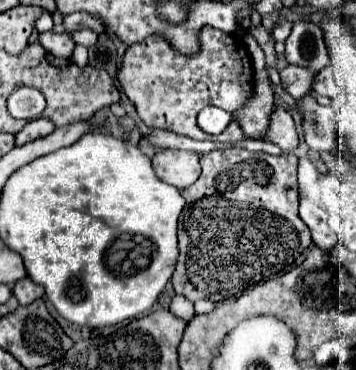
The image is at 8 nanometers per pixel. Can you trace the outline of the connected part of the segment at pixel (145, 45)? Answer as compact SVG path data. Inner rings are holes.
M203 26L199 34L199 52L195 56L185 56L177 52L163 36L151 34L143 42L127 48L123 56L123 66L119 68L119 82L127 98L135 104L141 120L151 128L163 128L175 134L189 136L193 140L217 140L217 142L237 142L243 140L241 128L231 122L221 134L205 134L197 126L197 114L205 106L219 106L227 112L235 112L253 94L253 64L247 50L233 34L213 30Z

